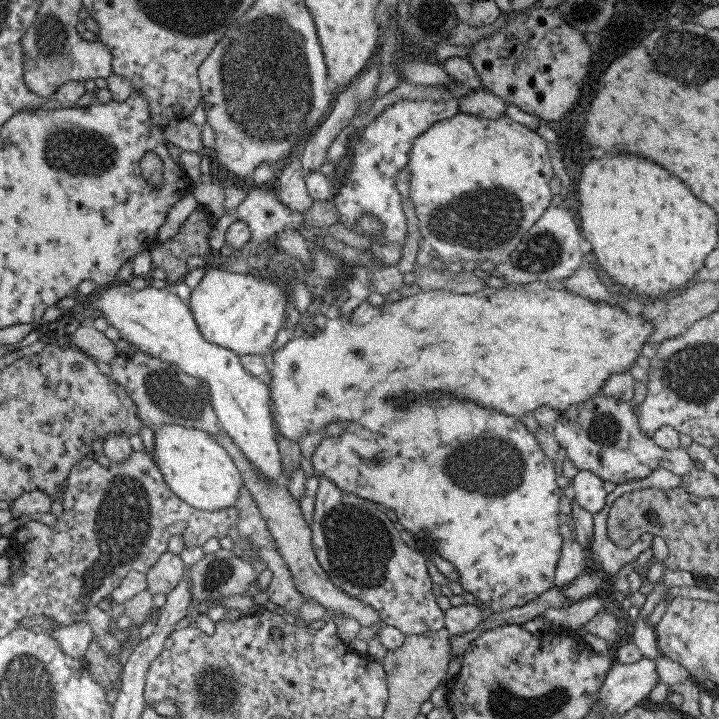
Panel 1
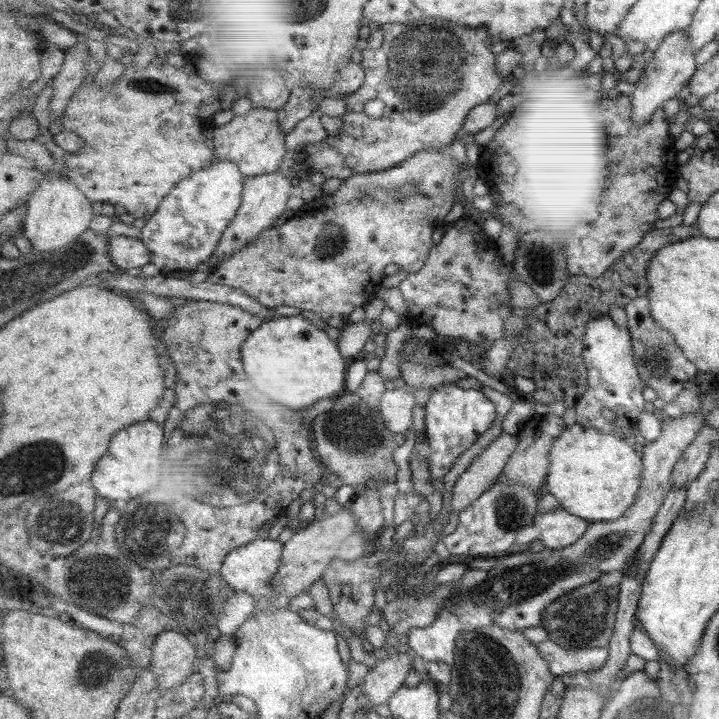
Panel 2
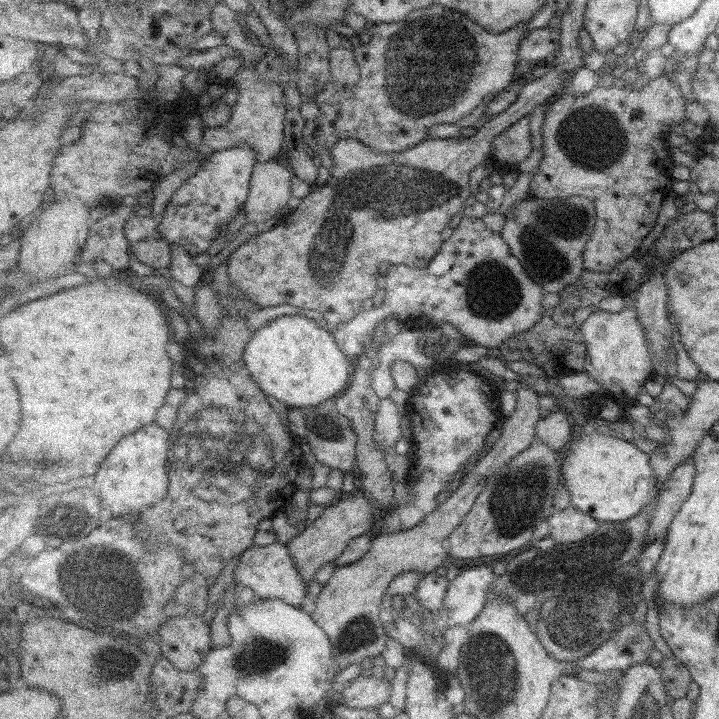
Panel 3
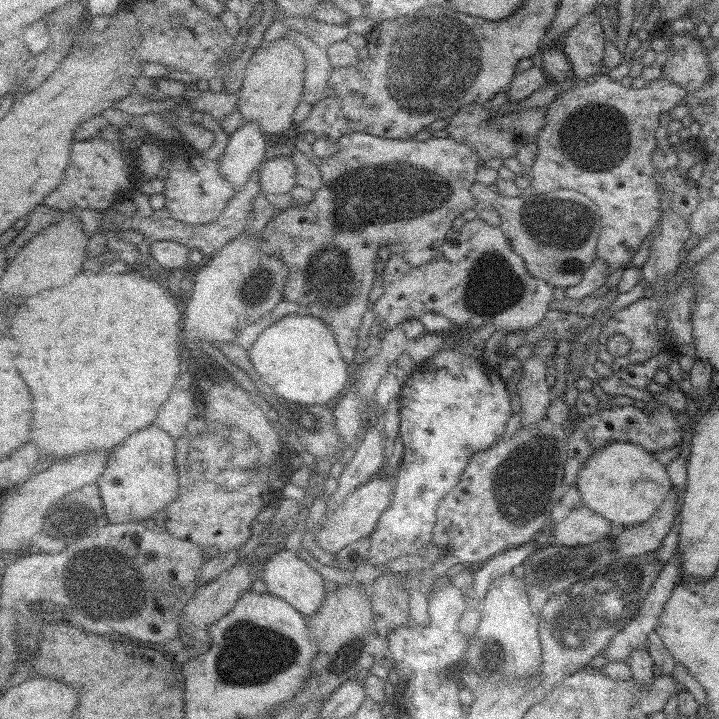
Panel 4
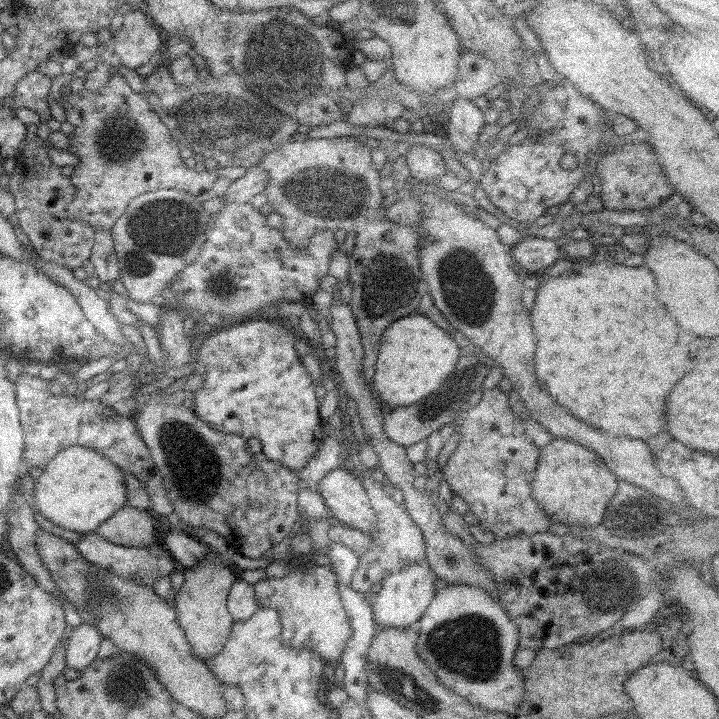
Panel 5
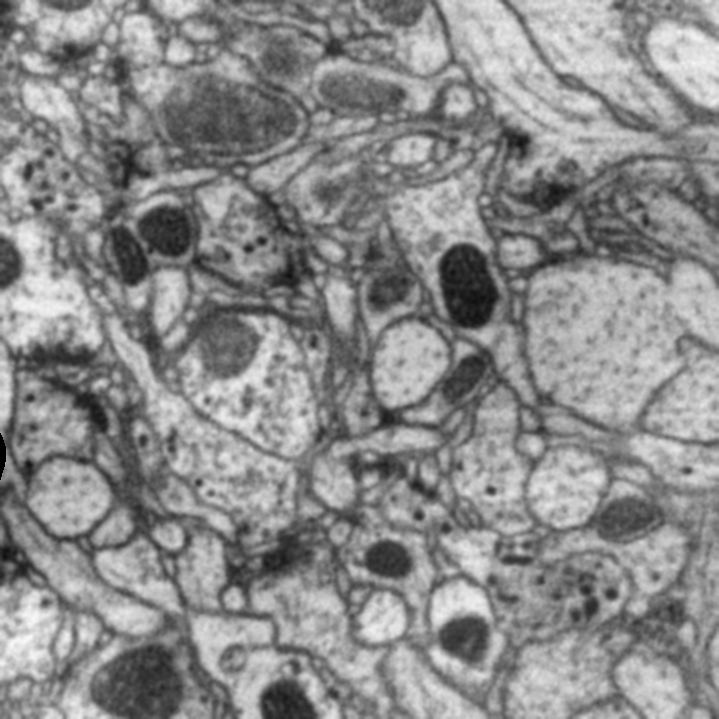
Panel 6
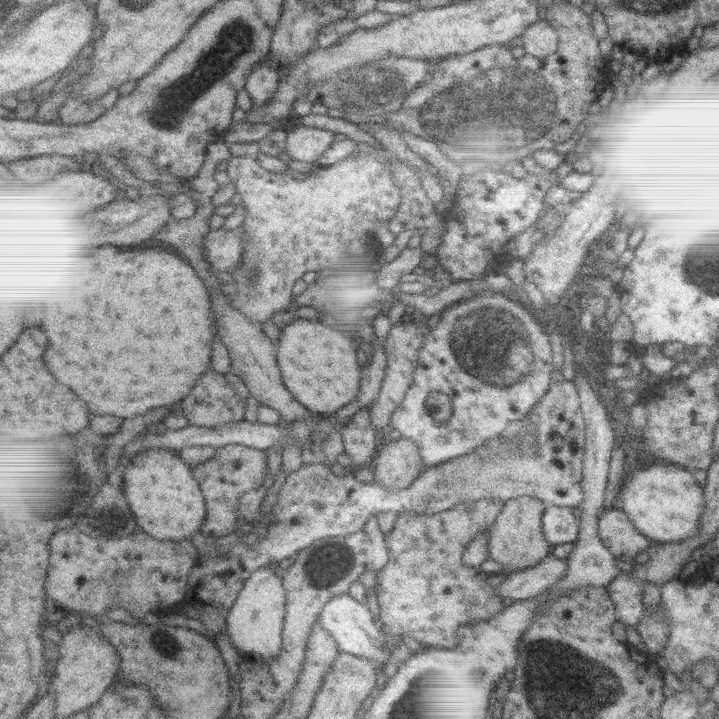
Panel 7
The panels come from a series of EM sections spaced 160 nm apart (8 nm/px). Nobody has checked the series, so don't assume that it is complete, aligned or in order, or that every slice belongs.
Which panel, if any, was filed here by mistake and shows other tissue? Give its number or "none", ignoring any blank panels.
1

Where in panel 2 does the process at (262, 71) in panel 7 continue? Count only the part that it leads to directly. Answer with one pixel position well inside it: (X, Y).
(188, 229)

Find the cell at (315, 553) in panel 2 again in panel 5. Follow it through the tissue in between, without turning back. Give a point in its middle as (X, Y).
(346, 503)

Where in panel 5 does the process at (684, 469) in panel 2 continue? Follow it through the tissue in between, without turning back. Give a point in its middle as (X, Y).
(144, 566)

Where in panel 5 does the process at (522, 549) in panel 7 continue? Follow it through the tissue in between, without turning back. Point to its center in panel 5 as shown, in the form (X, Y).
(200, 606)

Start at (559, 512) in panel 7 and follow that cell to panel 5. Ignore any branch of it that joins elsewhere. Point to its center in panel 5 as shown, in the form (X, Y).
(183, 550)

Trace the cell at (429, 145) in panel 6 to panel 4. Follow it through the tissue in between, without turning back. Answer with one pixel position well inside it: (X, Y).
(280, 176)

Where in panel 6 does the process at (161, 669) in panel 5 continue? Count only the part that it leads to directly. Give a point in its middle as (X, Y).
(67, 568)

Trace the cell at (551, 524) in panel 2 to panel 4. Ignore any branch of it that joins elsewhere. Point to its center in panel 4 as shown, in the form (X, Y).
(583, 527)

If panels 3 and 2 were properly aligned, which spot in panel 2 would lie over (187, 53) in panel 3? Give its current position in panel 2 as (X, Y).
(187, 53)

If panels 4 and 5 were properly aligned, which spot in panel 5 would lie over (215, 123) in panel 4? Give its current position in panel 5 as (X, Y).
(503, 123)

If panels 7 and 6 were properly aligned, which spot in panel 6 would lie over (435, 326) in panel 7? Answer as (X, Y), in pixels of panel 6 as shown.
(283, 326)

